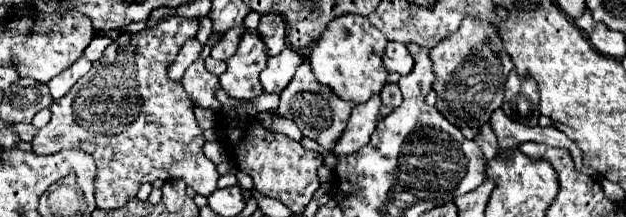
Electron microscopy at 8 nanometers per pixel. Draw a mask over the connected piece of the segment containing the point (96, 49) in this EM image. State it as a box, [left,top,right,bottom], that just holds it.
[85,37,113,61]

